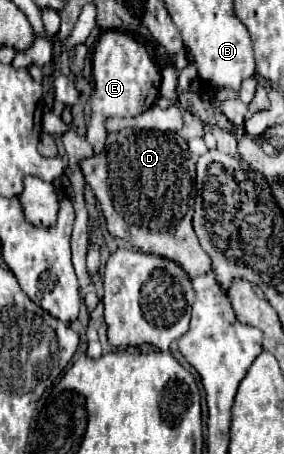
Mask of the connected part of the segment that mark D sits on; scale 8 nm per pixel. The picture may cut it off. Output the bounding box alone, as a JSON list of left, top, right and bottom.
[82,128,212,278]

